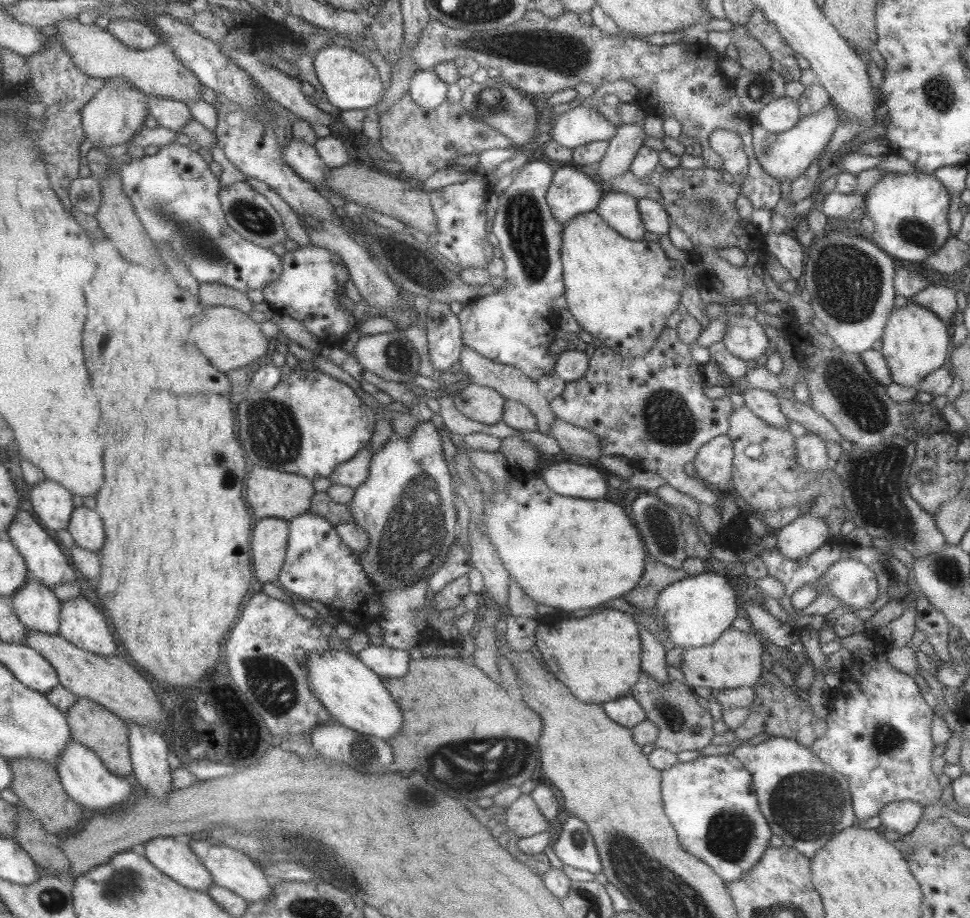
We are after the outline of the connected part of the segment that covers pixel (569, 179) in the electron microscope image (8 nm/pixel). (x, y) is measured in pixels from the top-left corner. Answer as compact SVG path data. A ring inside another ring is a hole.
M561 167L553 174L546 204L553 218L563 226L574 216L595 211L603 196L602 187L602 183L594 182L577 168Z

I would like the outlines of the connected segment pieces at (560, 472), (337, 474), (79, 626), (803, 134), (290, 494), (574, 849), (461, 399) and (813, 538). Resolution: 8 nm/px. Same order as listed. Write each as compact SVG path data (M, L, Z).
M573 459L553 464L549 462L549 465L539 472L539 476L555 494L571 498L603 499L609 488L605 478L595 467L574 464Z
M367 445L349 460L338 464L327 477L330 484L356 489L367 478L371 454L373 452Z
M78 595L61 601L59 635L88 653L114 656L117 644L111 636L107 619L85 597Z
M830 103L819 112L800 116L795 127L780 134L766 132L759 124L755 124L751 128L753 155L763 171L775 181L783 183L785 180L797 180L797 177L803 176L809 165L823 153L823 149L831 141L833 131L837 129L840 120L841 116L837 108Z
M248 465L244 485L245 500L250 510L254 512L252 514L254 521L263 518L280 518L289 521L308 510L311 495L315 492L308 478L255 465Z
M576 816L563 824L563 830L553 844L553 851L561 864L587 870L591 874L601 872L602 866L594 840L587 825Z
M470 382L451 397L454 407L471 420L489 425L501 421L504 398L488 386Z
M801 514L773 532L776 549L789 560L803 558L815 552L823 543L832 540L823 519L811 514Z

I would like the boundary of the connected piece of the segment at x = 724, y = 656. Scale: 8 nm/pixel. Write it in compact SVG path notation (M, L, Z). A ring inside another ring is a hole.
M729 627L727 630L723 630L723 634L712 644L697 648L688 647L682 652L682 658L678 664L681 673L683 673L685 685L691 688L703 687L711 690L739 687L752 688L757 683L757 680L759 680L764 670L761 666L761 652L765 649L762 643L762 640L754 631L748 634L732 630L732 628Z

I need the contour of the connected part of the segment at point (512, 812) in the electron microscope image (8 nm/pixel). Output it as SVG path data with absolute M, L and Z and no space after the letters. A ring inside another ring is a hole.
M520 793L506 808L506 825L518 837L526 837L548 830L550 821L540 813L529 795Z

